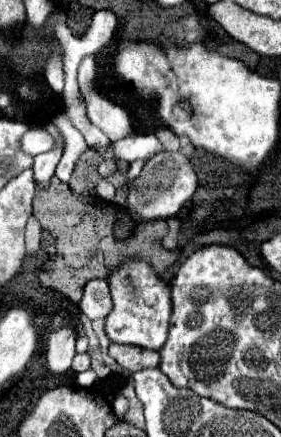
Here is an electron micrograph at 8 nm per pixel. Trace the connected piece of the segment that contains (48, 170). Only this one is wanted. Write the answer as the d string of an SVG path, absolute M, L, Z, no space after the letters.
M53 123L45 125L45 129L55 137L57 149L53 149L53 151L49 151L49 153L43 153L43 155L37 155L37 157L35 157L33 173L35 173L35 187L37 187L39 191L45 191L45 189L49 187L51 177L53 177L53 173L55 173L55 165L59 163L61 153L63 153L63 147L65 147L65 145L63 145L63 137L55 131Z

